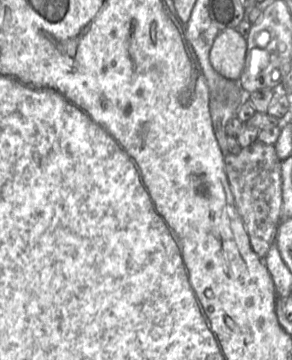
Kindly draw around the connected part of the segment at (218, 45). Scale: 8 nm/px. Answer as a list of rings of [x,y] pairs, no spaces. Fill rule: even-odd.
[[[238,29],[222,30],[215,38],[210,51],[214,70],[230,80],[238,80],[242,74],[247,53],[247,37]]]

